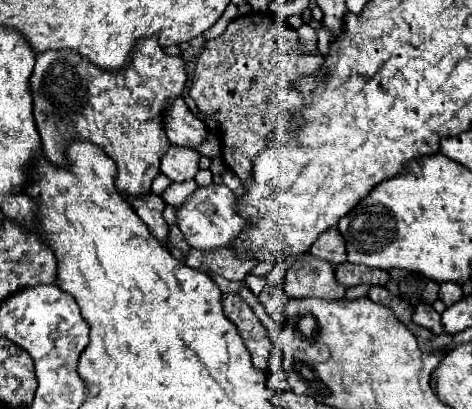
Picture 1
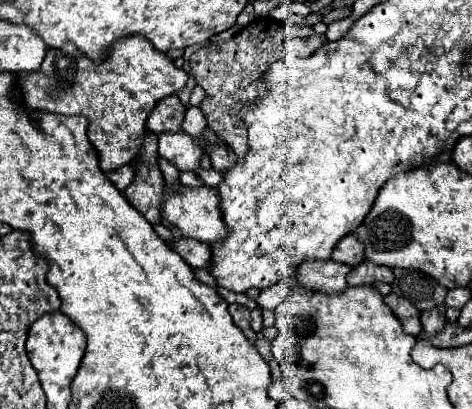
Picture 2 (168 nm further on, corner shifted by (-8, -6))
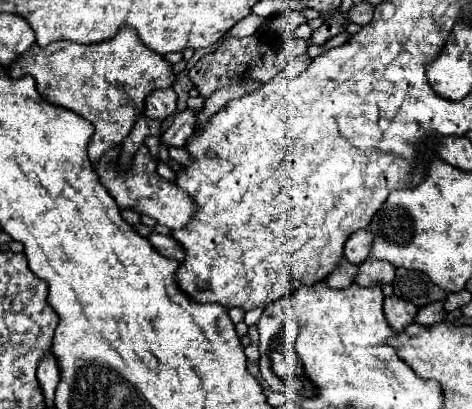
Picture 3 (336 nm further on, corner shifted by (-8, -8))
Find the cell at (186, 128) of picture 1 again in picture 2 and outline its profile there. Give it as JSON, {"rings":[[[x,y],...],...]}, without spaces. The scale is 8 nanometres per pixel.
{"rings":[[[176,94],[162,98],[156,108],[150,112],[146,120],[146,128],[152,132],[178,132],[182,130],[182,120],[184,120],[186,108],[182,106],[180,98]]]}

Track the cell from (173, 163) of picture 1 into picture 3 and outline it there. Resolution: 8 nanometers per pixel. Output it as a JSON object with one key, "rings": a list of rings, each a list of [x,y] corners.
{"rings":[[[184,110],[174,116],[174,122],[170,128],[162,134],[162,144],[166,148],[170,146],[186,146],[188,138],[194,134],[194,124],[196,124],[196,112],[194,110]]]}

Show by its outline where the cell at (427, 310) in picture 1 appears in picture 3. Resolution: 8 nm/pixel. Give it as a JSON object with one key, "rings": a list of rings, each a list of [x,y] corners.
{"rings":[[[436,302],[436,304],[428,304],[428,306],[420,308],[414,322],[422,324],[422,326],[432,326],[432,324],[442,322],[444,316],[446,316],[446,312],[444,312],[444,308],[442,308],[442,302]]]}

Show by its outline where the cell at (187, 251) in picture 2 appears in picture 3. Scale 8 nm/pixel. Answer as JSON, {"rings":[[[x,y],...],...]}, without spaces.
{"rings":[[[152,234],[148,240],[150,240],[150,244],[152,244],[158,252],[162,252],[164,256],[170,256],[170,258],[178,260],[180,264],[184,262],[186,252],[184,252],[184,246],[180,246],[180,242],[178,242],[176,238],[172,238],[172,236],[162,236],[162,234]]]}

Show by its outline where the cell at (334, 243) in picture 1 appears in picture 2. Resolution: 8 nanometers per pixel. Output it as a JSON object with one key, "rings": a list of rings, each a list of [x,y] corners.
{"rings":[[[356,234],[344,236],[344,238],[336,244],[336,248],[334,248],[334,252],[332,252],[332,260],[344,262],[344,264],[348,264],[348,266],[358,266],[360,262],[364,262],[364,246],[362,246],[362,242],[358,240],[358,236],[356,236]]]}

